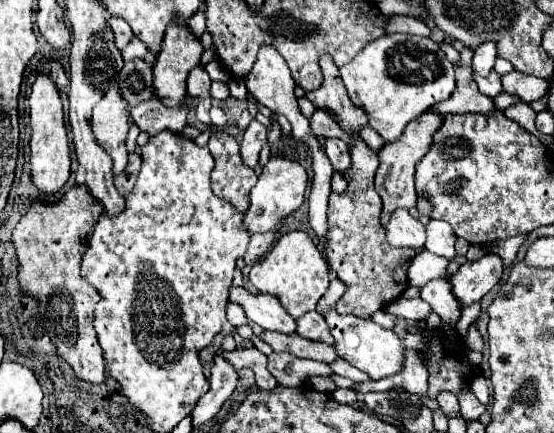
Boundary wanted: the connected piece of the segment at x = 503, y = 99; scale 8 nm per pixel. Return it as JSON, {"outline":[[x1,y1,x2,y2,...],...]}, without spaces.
{"outline":[[501,92,495,100,493,100,493,104,495,104,495,110,505,110,505,108,509,108,511,104,515,104,515,102,519,102,519,98,515,98,515,96,511,96,511,94,507,94,507,92]]}

